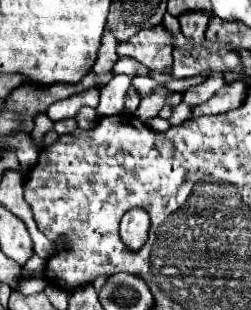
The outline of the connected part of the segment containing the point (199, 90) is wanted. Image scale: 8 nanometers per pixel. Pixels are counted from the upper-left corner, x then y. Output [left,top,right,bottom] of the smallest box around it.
[182,72,227,106]

